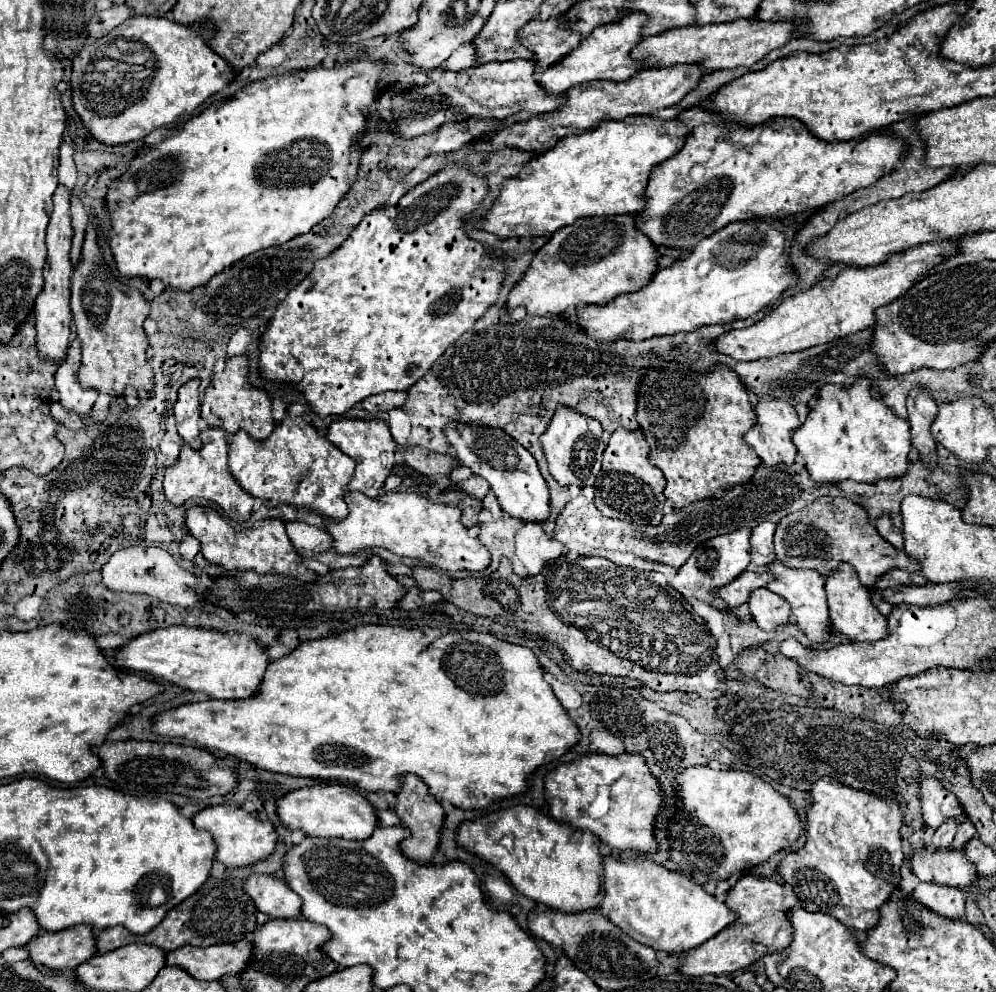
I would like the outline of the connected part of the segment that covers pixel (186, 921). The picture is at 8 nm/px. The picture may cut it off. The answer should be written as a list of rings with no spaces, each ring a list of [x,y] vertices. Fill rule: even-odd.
[[[228,868],[224,870],[224,880],[210,876],[206,884],[190,898],[186,898],[182,904],[172,908],[164,920],[150,930],[148,934],[130,934],[124,926],[114,926],[110,930],[102,930],[98,934],[98,952],[110,952],[120,946],[140,942],[140,944],[152,944],[166,952],[172,952],[176,948],[182,948],[186,944],[190,946],[212,946],[212,944],[228,944],[238,940],[250,940],[256,932],[256,906],[252,898],[242,892],[244,880],[228,876]]]

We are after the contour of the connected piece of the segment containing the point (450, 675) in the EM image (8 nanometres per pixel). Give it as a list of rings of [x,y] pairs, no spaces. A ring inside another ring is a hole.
[[[356,626],[354,630],[348,630],[340,636],[330,636],[322,640],[310,640],[302,642],[292,654],[270,662],[266,676],[262,680],[262,688],[254,698],[246,700],[208,700],[208,702],[196,702],[196,704],[184,704],[176,710],[162,712],[152,722],[152,732],[168,738],[186,738],[196,742],[202,748],[208,750],[222,750],[226,754],[238,756],[258,768],[290,774],[290,776],[306,776],[306,778],[322,778],[322,780],[350,780],[362,790],[368,792],[392,792],[398,790],[398,778],[402,774],[416,774],[420,776],[428,788],[430,794],[434,794],[438,800],[448,800],[456,808],[462,810],[482,810],[488,808],[492,802],[502,798],[512,798],[518,794],[524,794],[528,790],[530,776],[544,764],[558,760],[564,756],[570,748],[574,748],[580,742],[580,730],[568,716],[568,712],[562,708],[560,700],[554,696],[552,686],[544,680],[544,670],[534,656],[530,648],[522,648],[504,640],[498,640],[490,634],[478,634],[478,632],[448,632],[444,636],[434,638],[432,642],[426,642],[422,636],[426,634],[426,628],[398,628],[398,626]],[[348,752],[360,752],[364,756],[364,762],[348,762]]]

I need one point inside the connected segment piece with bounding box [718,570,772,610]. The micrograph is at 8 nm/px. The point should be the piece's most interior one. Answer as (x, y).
(736, 593)

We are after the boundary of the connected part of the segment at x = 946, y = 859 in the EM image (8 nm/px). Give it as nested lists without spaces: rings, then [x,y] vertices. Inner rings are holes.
[[[924,848],[910,858],[912,872],[920,882],[934,882],[952,888],[972,888],[976,886],[978,872],[958,850],[930,850]]]

